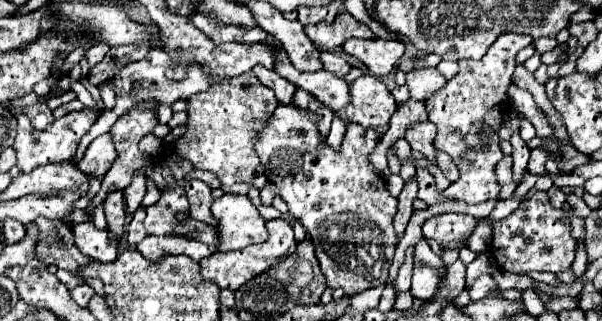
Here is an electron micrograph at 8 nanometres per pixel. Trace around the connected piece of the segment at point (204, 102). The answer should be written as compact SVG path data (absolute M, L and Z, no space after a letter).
M247 72L229 78L227 82L215 84L207 92L193 94L187 100L189 120L185 124L185 134L177 138L167 150L181 160L191 160L197 170L215 172L219 182L225 186L249 182L261 190L269 184L269 178L263 172L255 144L277 106L279 100L271 88L263 86L255 74Z

